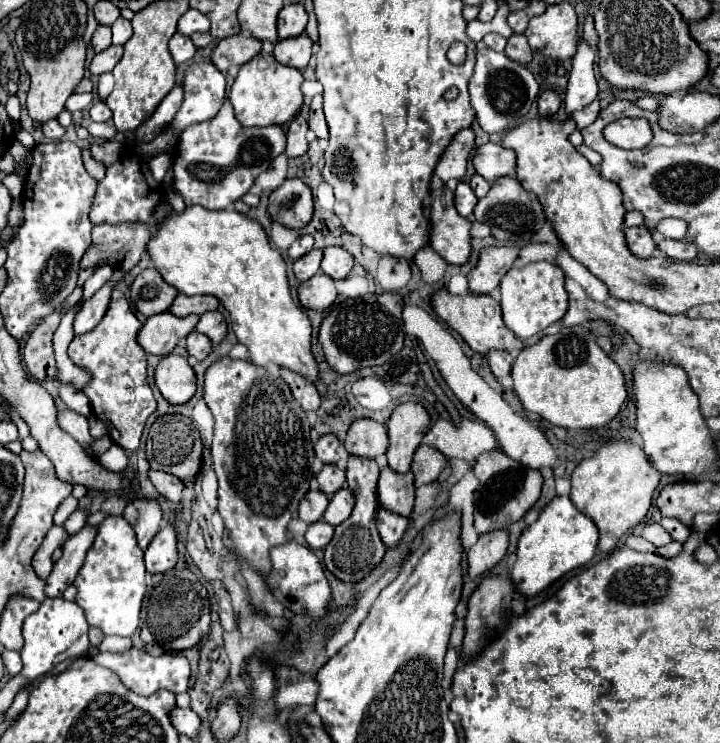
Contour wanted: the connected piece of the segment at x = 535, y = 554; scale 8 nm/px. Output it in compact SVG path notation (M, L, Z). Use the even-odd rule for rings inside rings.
M555 496L539 514L539 518L521 534L517 544L517 560L511 568L511 580L515 590L523 594L525 600L537 596L555 580L565 576L567 572L585 566L597 552L599 530L593 520L585 518L569 496Z

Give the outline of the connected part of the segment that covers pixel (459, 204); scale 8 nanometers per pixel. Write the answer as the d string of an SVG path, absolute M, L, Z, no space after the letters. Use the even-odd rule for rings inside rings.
M459 182L457 190L455 190L455 208L461 216L471 216L473 208L477 204L477 196L473 194L473 190L469 188L467 182Z

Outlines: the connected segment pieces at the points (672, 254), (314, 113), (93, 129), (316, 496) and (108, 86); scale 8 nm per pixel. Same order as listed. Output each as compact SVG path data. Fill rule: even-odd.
M661 240L657 248L673 260L693 260L697 256L697 248L683 240Z
M317 94L311 102L311 112L309 112L309 128L315 132L317 138L327 138L327 124L323 116L323 96Z
M83 120L81 124L89 134L93 136L103 136L105 140L111 140L115 136L115 126L111 122L93 122L93 120Z
M309 490L305 494L305 498L301 500L301 504L299 504L299 518L305 524L319 522L323 518L323 512L327 510L327 504L329 504L329 498L323 492Z
M101 74L99 76L99 86L97 86L97 94L99 94L99 100L105 100L113 90L113 74Z

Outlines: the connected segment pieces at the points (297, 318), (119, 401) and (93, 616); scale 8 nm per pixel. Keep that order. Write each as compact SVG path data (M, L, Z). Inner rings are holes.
M189 206L183 214L173 212L161 222L157 232L151 236L147 250L167 284L175 286L187 296L213 294L223 304L229 314L231 328L237 340L249 348L253 364L267 366L273 362L281 368L289 368L313 384L319 380L319 368L311 352L311 320L307 312L293 302L287 280L287 264L283 256L269 244L269 238L257 220L249 220L245 214L239 214L231 208L213 212L201 206Z
M115 290L105 318L91 332L75 336L69 344L69 358L79 366L89 368L93 374L93 380L85 386L85 394L91 400L93 416L105 422L109 438L117 446L131 452L139 448L147 418L157 408L153 392L147 384L147 358L143 348L135 340L139 328L141 322L131 312L123 292Z
M107 516L99 524L99 534L87 552L81 572L73 586L79 590L75 602L83 608L85 618L91 626L103 630L103 634L133 636L139 626L139 612L147 592L143 550L137 546L133 528L121 516Z

